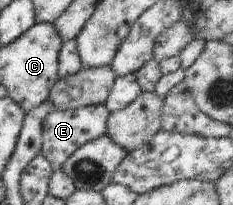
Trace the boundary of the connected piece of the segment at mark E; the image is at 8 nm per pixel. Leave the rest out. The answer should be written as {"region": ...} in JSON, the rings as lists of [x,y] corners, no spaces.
{"region":[[[104,104],[84,106],[76,109],[53,110],[43,120],[40,154],[47,157],[55,168],[60,167],[81,146],[85,146],[85,144],[107,135],[109,114],[110,112]]]}

